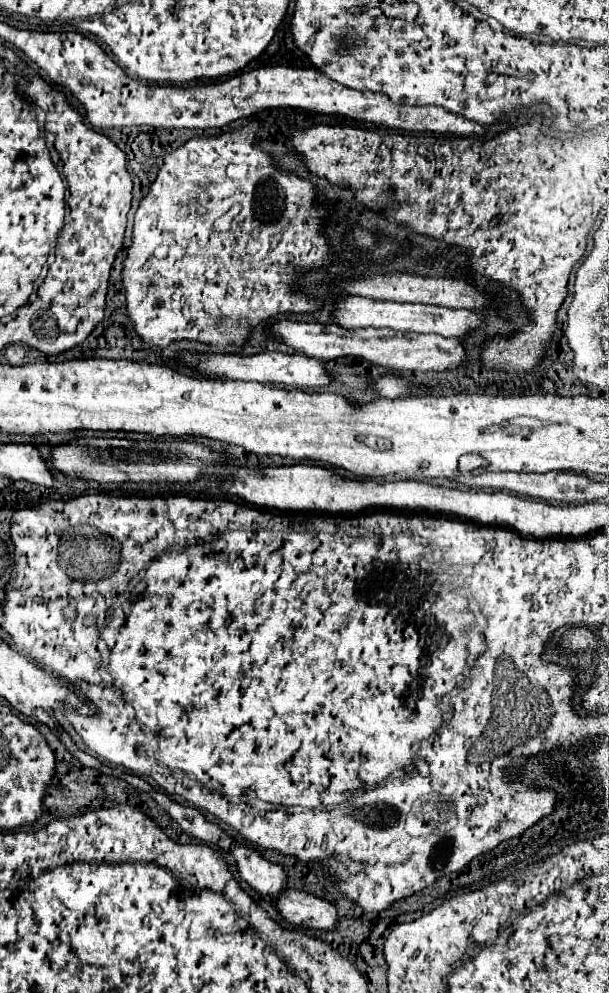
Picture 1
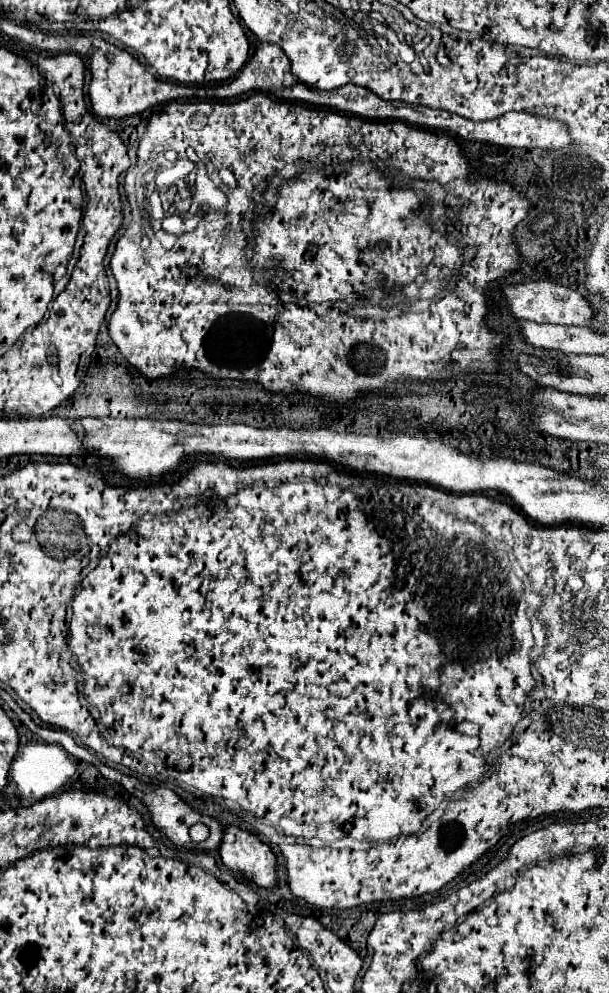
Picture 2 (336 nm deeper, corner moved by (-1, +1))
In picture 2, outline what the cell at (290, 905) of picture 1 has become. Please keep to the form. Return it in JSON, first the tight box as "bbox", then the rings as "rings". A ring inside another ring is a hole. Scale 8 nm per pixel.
{"bbox":[219,827,277,889],"rings":[[[225,827],[225,837],[219,847],[223,865],[235,873],[249,871],[251,879],[265,889],[277,889],[277,857],[269,845],[261,843],[249,831]]]}

